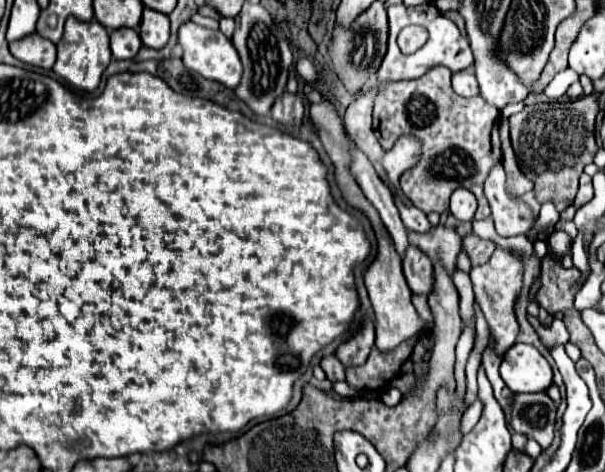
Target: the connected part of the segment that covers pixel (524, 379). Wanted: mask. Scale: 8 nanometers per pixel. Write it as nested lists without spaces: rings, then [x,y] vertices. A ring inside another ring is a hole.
[[[514,343],[502,359],[500,377],[514,393],[536,393],[552,385],[552,367],[534,345]]]

